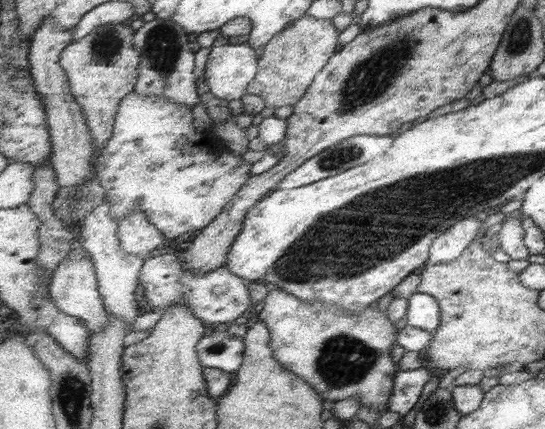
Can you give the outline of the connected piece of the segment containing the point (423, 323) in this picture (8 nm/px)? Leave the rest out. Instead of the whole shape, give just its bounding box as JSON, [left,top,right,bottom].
[407,291,442,334]

